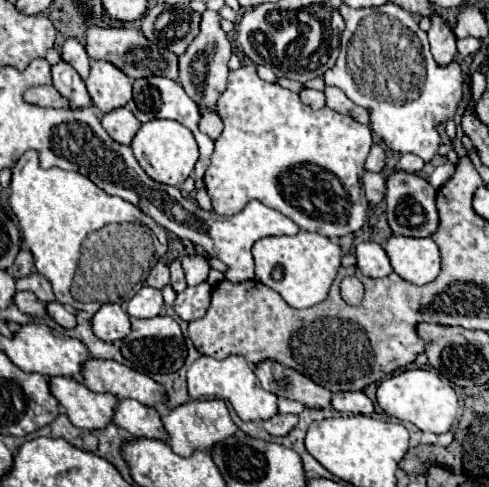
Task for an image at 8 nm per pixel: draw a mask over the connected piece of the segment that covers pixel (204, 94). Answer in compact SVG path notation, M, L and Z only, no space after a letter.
M206 9L200 21L200 35L196 35L196 39L188 45L186 53L180 57L180 85L196 101L198 107L216 109L216 99L226 89L228 59L232 55L232 43L226 31L220 27L220 19L222 19L220 13Z

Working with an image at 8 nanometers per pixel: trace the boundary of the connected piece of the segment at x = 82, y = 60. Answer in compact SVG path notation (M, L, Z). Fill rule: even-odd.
M68 37L66 39L66 43L62 47L62 59L68 61L80 73L82 79L88 77L88 73L90 73L90 59L88 59L88 55L84 51L84 45L76 37Z

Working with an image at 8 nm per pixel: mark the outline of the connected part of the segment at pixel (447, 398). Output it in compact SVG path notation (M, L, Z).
M408 369L408 371L402 371L398 375L384 379L378 385L376 401L388 415L400 421L410 421L418 429L430 431L436 435L446 433L458 415L458 397L450 381L442 377L440 373L428 371L428 369Z

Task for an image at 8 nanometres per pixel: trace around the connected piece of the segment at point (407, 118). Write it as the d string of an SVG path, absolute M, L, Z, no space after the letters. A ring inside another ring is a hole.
M386 3L380 7L368 7L368 9L354 9L348 5L340 7L340 13L346 21L346 29L340 39L340 55L332 69L324 73L324 81L328 85L340 87L348 99L352 99L356 105L362 105L370 113L370 129L394 151L402 153L418 153L424 161L430 161L436 155L440 135L436 131L436 125L442 121L448 121L456 115L458 103L462 101L462 71L456 61L448 63L448 67L440 67L430 53L428 47L428 35L418 27L412 13L406 9Z

